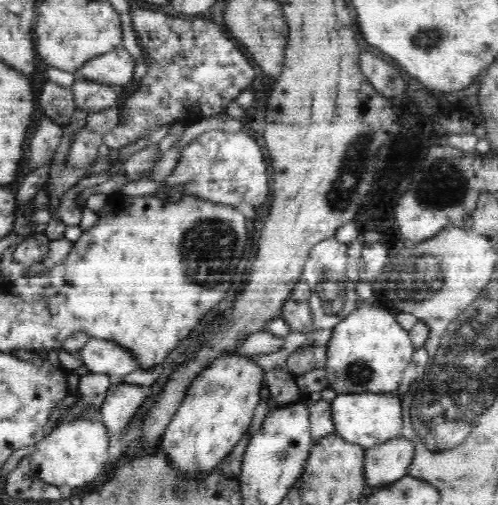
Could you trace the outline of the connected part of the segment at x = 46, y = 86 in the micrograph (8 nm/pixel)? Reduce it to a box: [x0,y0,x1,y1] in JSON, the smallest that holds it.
[39,79,78,126]

